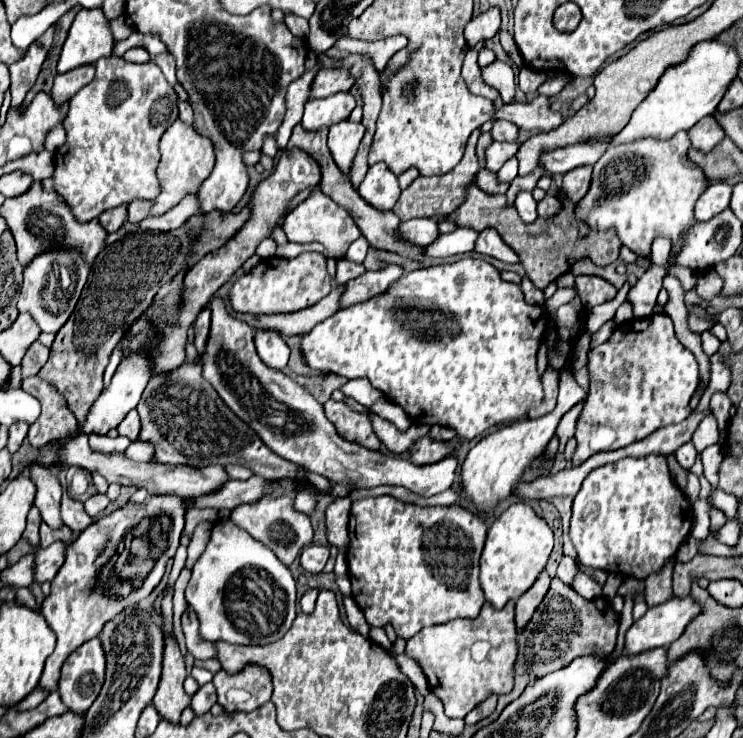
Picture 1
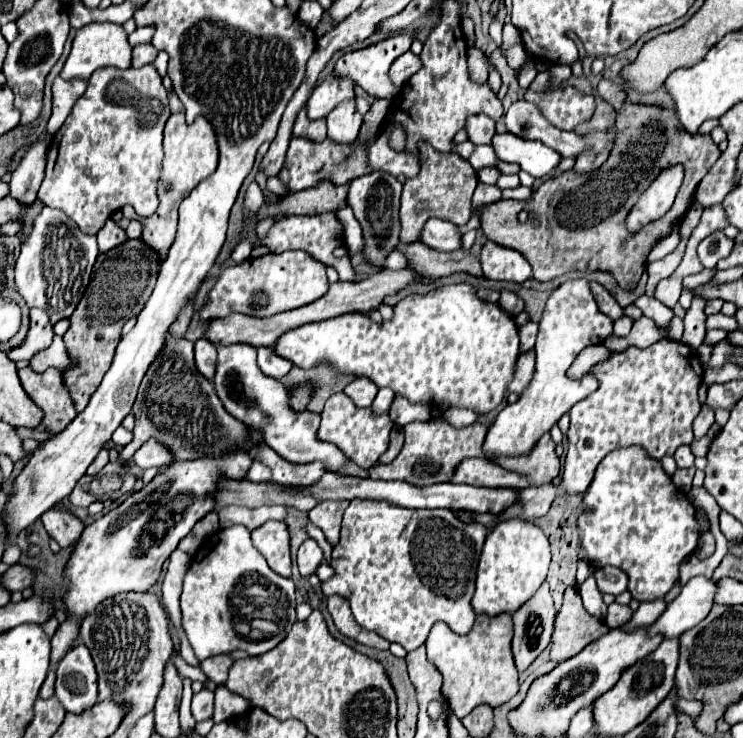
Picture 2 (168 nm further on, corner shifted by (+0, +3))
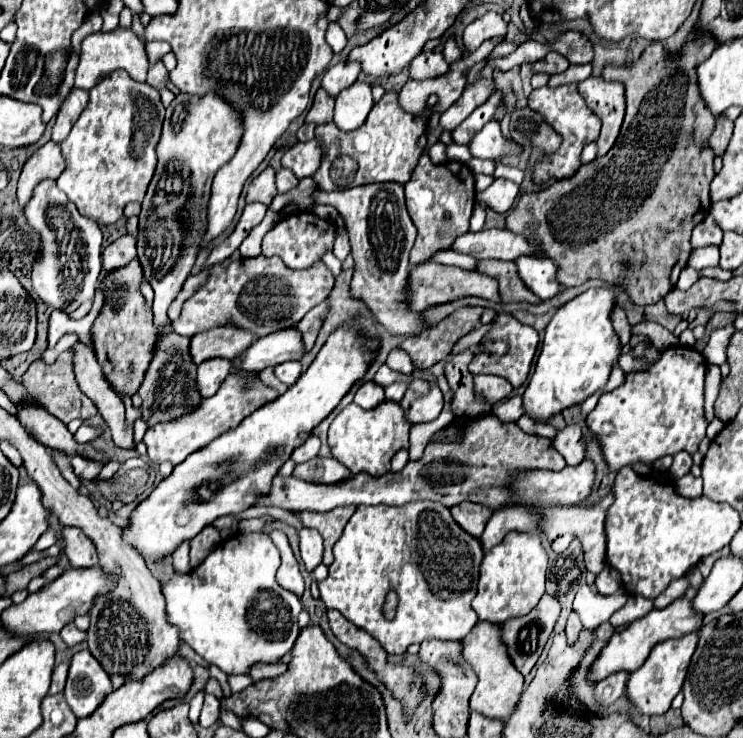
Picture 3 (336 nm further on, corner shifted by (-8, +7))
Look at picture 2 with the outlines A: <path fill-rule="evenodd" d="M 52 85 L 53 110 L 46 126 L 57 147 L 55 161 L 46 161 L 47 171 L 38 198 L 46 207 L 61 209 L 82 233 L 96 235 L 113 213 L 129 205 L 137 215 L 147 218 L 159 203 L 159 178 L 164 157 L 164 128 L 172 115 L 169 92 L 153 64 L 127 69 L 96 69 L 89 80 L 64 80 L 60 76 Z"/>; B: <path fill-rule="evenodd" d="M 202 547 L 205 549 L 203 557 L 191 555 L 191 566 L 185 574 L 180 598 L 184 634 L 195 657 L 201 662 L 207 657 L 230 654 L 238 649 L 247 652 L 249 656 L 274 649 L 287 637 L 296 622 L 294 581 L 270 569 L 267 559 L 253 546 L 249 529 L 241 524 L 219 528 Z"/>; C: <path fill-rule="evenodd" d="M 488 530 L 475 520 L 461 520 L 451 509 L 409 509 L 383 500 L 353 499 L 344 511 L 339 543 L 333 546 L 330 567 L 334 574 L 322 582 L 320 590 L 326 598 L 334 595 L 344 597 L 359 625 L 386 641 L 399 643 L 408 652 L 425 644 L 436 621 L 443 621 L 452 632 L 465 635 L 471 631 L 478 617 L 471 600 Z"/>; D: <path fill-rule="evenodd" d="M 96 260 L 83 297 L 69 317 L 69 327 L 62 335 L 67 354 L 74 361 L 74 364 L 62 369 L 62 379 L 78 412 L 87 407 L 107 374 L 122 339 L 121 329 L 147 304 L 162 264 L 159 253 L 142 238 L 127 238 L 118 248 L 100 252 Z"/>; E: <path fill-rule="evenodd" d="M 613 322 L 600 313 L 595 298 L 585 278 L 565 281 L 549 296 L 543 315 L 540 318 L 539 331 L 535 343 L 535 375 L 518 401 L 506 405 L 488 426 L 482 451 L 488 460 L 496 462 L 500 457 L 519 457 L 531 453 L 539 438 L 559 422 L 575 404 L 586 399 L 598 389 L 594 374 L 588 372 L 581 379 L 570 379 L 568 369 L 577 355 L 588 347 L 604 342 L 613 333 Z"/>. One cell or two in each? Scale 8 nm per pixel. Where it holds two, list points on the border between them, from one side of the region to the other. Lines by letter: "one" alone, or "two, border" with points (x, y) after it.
A: two, border (88, 80), (86, 88), (74, 102), (62, 124), (51, 135)
B: one
C: one
D: one
E: one

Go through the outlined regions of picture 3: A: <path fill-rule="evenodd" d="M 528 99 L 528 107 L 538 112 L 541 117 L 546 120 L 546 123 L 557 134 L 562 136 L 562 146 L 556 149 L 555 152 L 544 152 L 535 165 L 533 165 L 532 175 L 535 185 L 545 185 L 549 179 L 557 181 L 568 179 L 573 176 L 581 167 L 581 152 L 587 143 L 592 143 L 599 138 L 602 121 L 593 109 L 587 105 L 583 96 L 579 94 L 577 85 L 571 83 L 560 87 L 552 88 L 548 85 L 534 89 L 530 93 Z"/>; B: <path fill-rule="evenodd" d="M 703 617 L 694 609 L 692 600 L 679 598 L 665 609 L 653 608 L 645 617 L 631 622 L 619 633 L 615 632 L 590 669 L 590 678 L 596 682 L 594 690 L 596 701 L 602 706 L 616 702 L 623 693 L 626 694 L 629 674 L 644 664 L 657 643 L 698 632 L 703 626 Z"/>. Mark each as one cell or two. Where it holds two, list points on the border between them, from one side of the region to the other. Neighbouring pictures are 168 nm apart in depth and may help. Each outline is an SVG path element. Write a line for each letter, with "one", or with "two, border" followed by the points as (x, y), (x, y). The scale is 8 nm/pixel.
A: one
B: two, border (630, 673), (626, 669), (622, 669), (610, 673), (596, 682)

